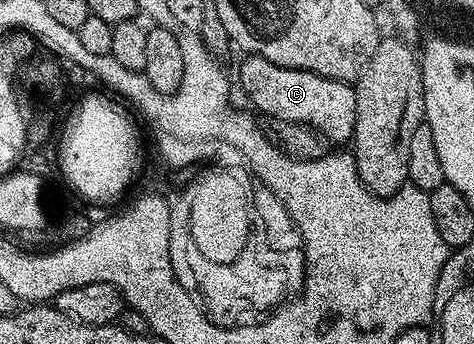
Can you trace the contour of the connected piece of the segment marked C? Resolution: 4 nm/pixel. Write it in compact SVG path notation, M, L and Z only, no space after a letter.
M257 54L247 55L240 66L240 86L264 114L281 118L284 124L310 126L329 143L347 143L356 127L356 92L349 83L330 80L305 70L270 64Z

